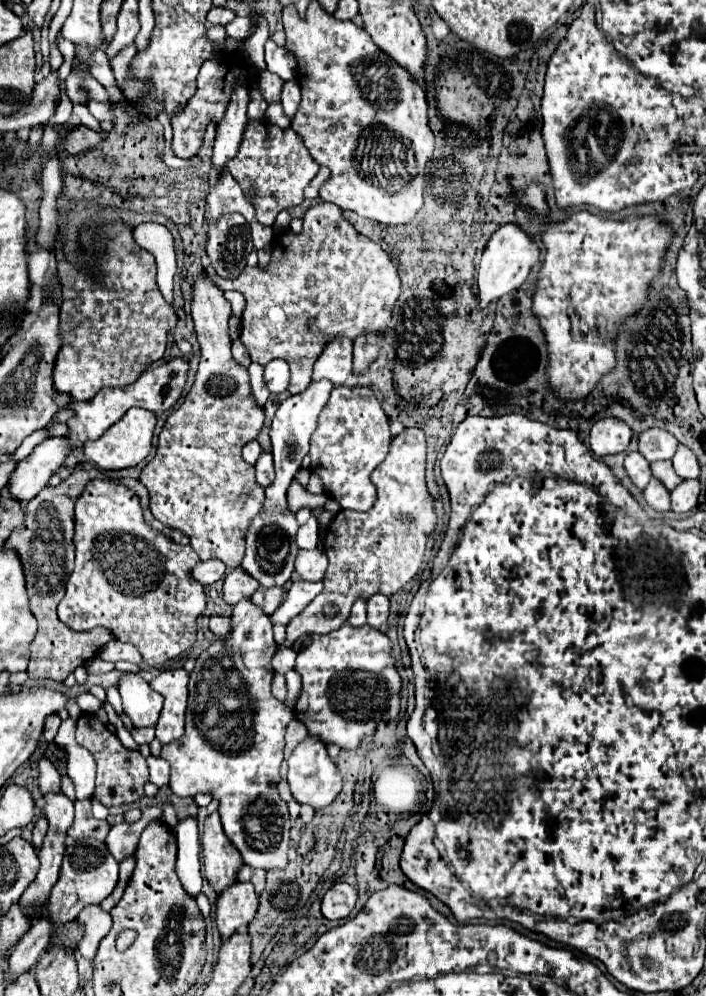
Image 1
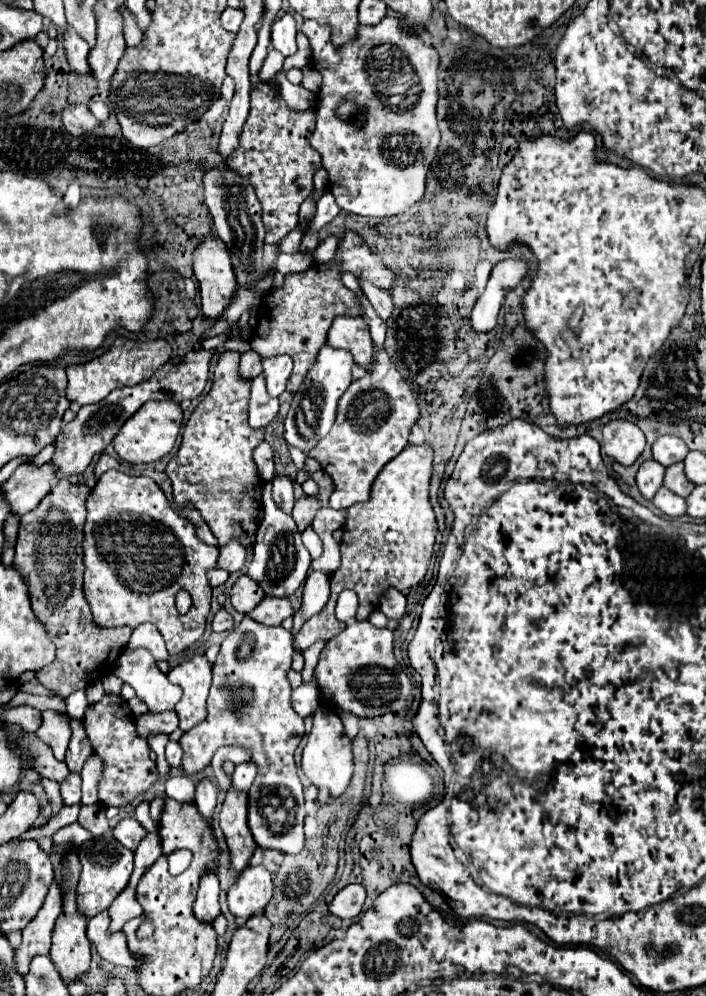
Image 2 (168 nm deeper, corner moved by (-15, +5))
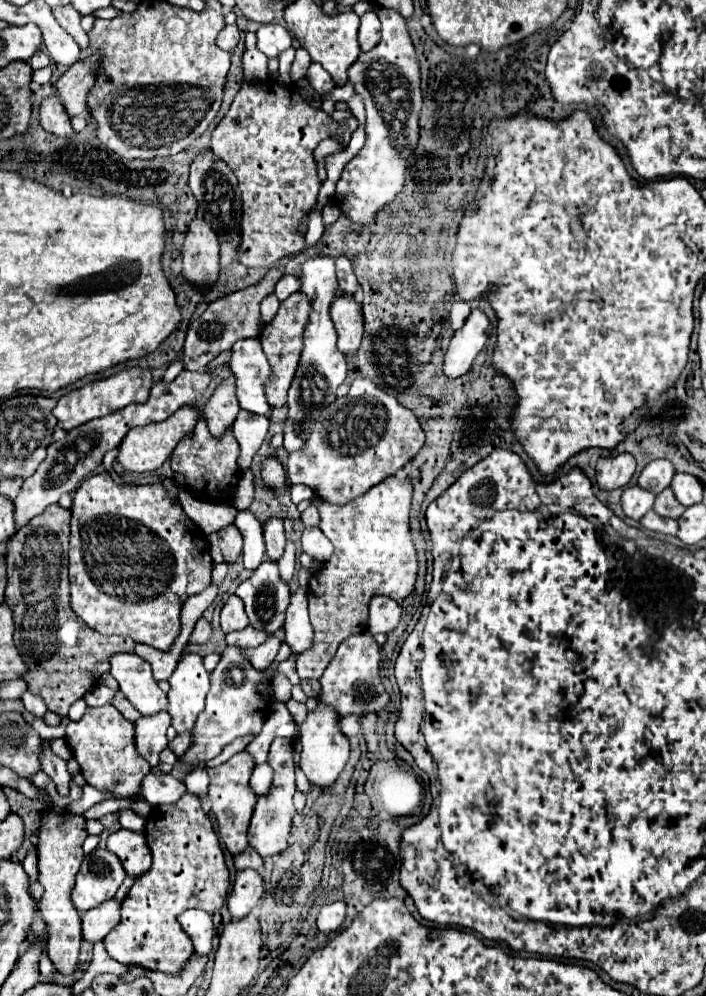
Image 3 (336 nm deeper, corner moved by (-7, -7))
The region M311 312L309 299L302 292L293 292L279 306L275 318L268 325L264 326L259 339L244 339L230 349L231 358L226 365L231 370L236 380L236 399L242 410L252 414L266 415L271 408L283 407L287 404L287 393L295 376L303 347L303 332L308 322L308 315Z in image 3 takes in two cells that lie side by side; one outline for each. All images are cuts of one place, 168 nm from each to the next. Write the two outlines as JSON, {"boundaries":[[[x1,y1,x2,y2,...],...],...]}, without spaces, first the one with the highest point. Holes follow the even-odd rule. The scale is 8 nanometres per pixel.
{"boundaries":[[[293,292,279,306,275,318,268,325,264,326,259,341,264,355,271,368,271,376,267,378,265,396,271,408,283,407,287,404,287,393,295,376,303,347,303,332,308,322,308,315,311,312,309,299,302,292]],[[244,339,230,349,231,358,226,365,236,380,236,399,242,410,266,415,271,410,265,396,267,378,271,376,270,364,259,339]]]}

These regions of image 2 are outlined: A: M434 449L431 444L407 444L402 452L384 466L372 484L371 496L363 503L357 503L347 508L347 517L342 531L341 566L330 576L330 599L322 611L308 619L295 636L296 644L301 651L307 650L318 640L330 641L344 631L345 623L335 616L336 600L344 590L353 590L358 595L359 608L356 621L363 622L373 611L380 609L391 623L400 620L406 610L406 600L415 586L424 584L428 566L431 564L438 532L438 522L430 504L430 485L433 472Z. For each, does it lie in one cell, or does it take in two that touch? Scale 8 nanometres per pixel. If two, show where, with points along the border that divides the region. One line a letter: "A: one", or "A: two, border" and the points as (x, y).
A: two, border (408, 596), (395, 587), (390, 587), (380, 597), (379, 608)

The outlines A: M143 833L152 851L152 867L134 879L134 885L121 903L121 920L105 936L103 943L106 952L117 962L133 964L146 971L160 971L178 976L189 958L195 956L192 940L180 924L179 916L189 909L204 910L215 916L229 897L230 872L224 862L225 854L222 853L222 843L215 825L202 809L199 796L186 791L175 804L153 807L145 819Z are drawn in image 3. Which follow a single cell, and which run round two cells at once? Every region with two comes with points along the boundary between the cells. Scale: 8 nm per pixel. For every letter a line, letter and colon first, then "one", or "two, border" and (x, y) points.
A: one

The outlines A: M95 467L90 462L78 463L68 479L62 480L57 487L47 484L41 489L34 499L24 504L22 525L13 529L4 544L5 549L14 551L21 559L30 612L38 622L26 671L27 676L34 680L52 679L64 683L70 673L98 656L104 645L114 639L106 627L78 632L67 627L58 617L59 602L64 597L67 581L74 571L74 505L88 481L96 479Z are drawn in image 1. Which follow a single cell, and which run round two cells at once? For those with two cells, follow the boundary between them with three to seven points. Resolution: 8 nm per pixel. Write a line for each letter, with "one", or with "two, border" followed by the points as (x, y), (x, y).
A: one

